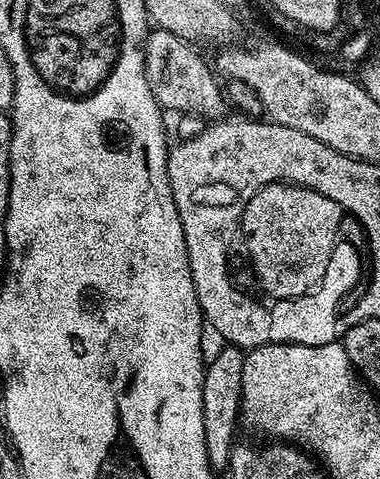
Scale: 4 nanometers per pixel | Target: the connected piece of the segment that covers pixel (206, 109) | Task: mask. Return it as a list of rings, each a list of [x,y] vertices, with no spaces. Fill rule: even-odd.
[[[152,30],[143,44],[145,77],[149,81],[149,89],[153,89],[153,97],[164,112],[175,111],[180,116],[197,114],[208,121],[215,121],[224,114],[225,91],[215,80],[217,75],[212,64],[207,64],[194,50],[198,51],[190,42],[171,32]]]

